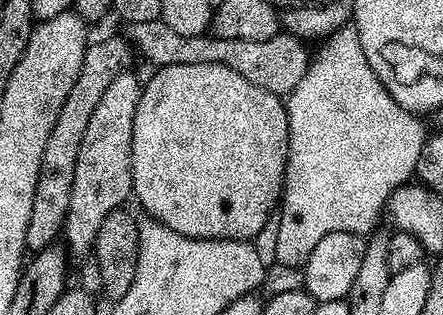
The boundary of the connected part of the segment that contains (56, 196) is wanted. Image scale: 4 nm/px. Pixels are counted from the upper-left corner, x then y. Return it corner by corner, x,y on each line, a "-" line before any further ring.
107,35
104,39
88,42
87,52
81,65
81,73
69,89
69,97
65,97
65,105
61,105
61,113
57,113
57,121
53,121
53,129
49,133
49,141
45,141
45,153
41,153
41,173
37,177
37,193
33,197
33,213
29,217
29,247
32,252
41,251
52,246
55,239
60,238
67,222
67,210
71,200
73,173
77,165
77,153
81,141
85,137
85,129
89,129
89,117
93,117
93,109
97,109
97,101
105,94
105,89
125,70
127,58
133,55
133,44
130,38
119,35

